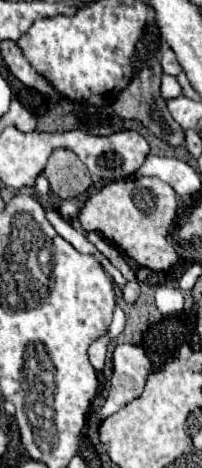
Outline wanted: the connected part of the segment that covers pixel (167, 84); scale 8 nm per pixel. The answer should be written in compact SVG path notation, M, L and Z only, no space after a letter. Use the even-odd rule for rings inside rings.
M162 75L162 83L160 83L160 95L168 101L168 99L174 99L174 97L178 97L182 93L182 89L180 89L180 85L178 85L178 81L176 81L176 77L172 77L172 75Z

